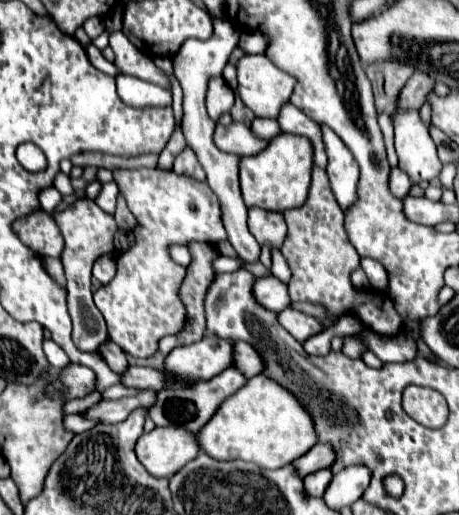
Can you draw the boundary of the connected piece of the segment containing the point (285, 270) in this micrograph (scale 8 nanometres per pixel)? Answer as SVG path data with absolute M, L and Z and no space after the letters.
M277 248L277 250L271 250L273 254L271 254L271 258L273 258L273 264L271 264L271 272L281 280L281 282L289 282L291 280L291 268L289 268L289 264L287 264L287 260L285 260L285 256L281 256L281 250Z

